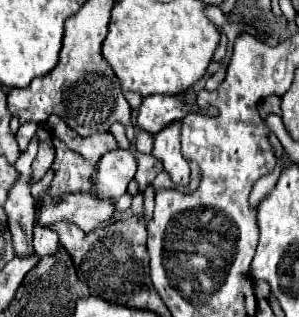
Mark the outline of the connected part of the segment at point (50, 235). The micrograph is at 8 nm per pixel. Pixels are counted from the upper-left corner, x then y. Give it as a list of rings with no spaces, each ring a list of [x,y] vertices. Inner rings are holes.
[[[34,226],[34,250],[42,258],[46,254],[54,254],[54,246],[58,246],[58,234],[48,226]]]

